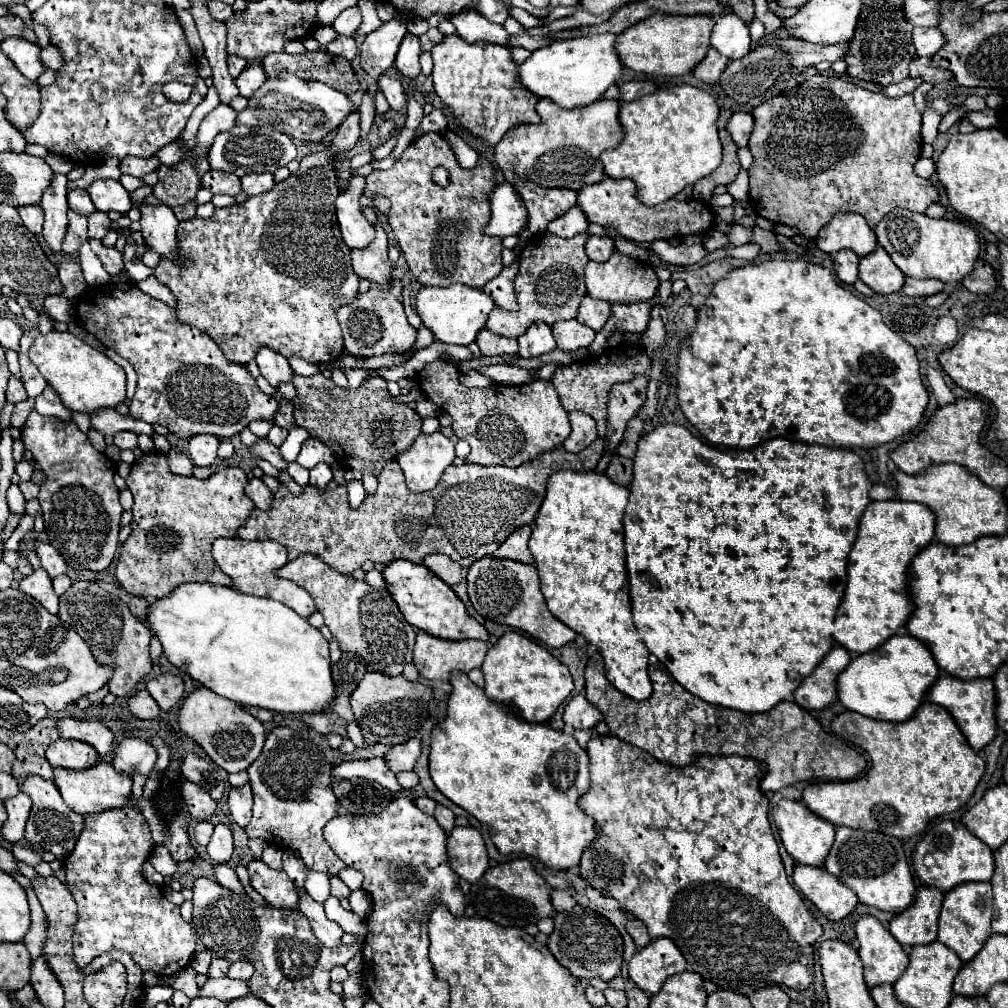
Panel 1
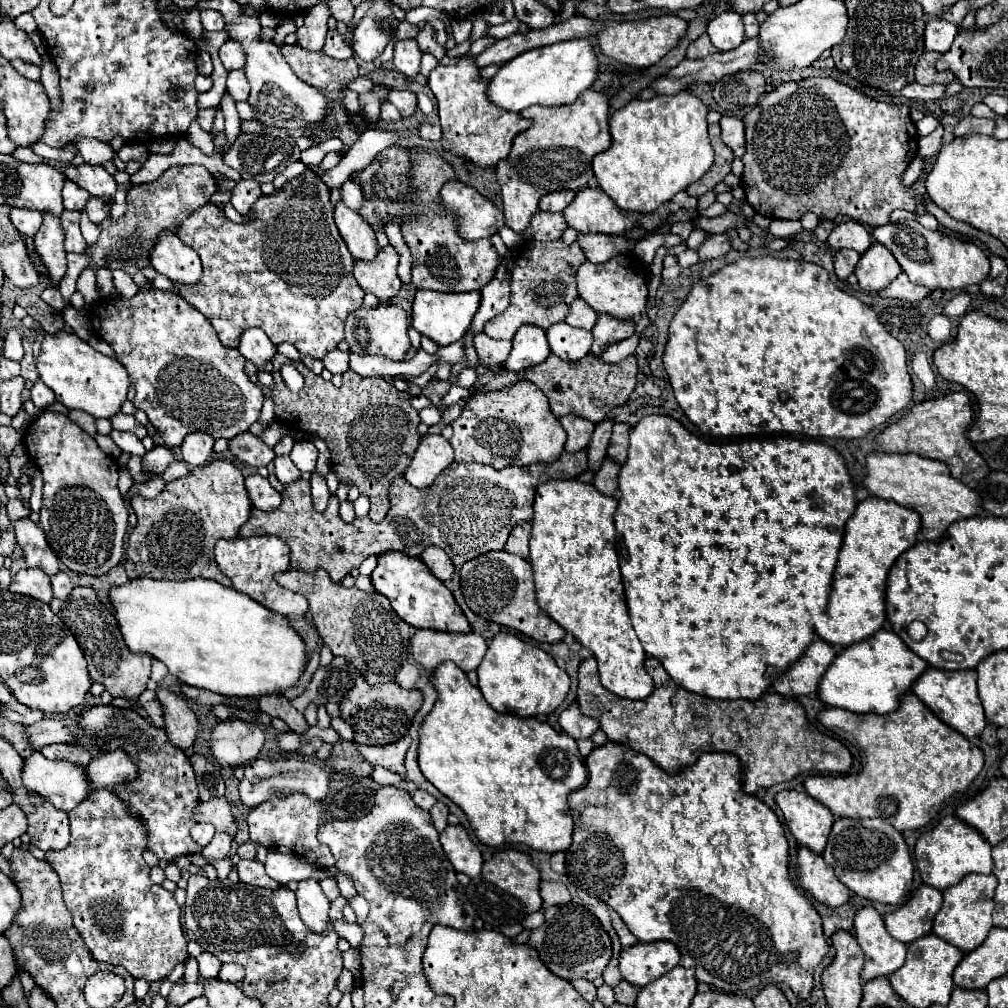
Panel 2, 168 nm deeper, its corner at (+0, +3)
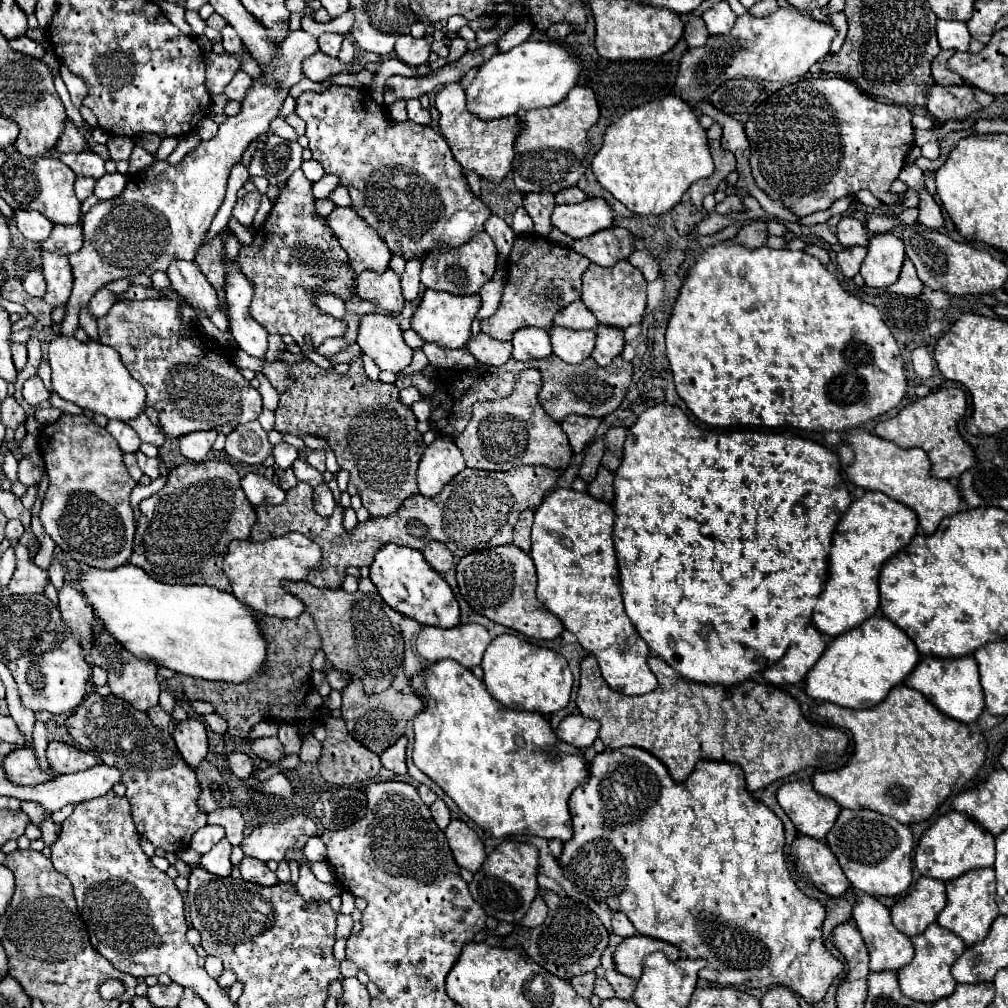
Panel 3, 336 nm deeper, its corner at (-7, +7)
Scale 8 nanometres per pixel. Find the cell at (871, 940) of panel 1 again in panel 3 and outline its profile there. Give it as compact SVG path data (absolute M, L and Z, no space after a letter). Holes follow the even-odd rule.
M864 894L852 908L852 918L866 942L866 948L870 952L870 970L882 972L882 970L900 970L914 958L914 946L906 934L902 934L890 918L890 910L880 904L874 896Z

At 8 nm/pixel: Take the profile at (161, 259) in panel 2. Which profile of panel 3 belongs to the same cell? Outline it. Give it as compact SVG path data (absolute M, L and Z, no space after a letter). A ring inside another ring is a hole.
M172 262L168 268L168 278L172 282L172 288L188 302L194 310L200 310L204 316L212 316L216 310L220 310L220 302L216 296L216 290L212 284L204 278L196 262Z

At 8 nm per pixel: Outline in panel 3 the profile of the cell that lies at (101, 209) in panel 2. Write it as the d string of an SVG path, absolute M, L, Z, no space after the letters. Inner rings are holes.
M120 172L104 174L100 180L96 180L94 194L98 196L98 200L110 200L110 198L120 196L124 186L126 186L126 176L124 174L120 174Z

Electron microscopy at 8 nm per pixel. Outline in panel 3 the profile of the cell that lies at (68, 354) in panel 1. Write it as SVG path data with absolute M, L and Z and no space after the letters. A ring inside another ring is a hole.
M56 336L48 346L48 362L52 368L52 386L54 392L74 402L76 406L104 414L108 420L134 420L146 408L146 390L140 382L136 382L126 366L120 362L116 350L108 348L100 342L78 342L76 338Z

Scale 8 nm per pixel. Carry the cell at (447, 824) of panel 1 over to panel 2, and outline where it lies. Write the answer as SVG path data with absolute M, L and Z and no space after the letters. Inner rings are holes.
M437 802L431 810L429 810L429 814L431 814L431 820L433 820L433 824L435 824L435 828L441 832L445 826L447 826L447 816L449 816L449 808L443 804L443 802Z

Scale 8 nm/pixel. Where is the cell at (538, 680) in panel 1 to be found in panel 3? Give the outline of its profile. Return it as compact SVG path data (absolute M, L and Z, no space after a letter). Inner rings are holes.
M502 634L488 644L480 666L484 668L484 684L488 692L508 708L552 714L568 704L572 672L566 658L554 650L530 644L516 634Z

